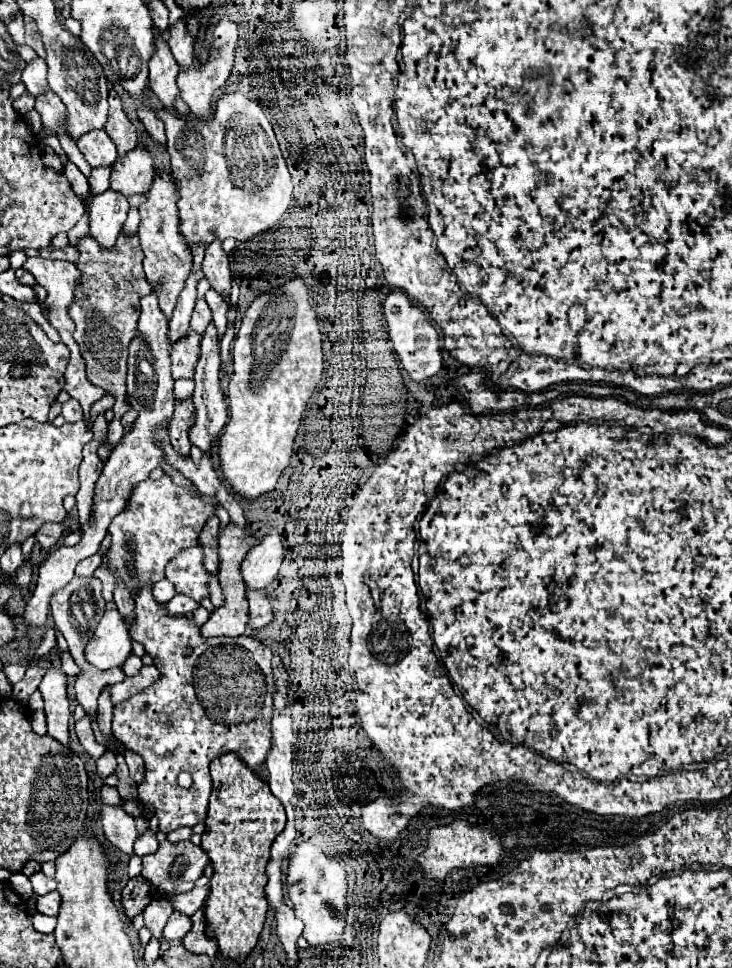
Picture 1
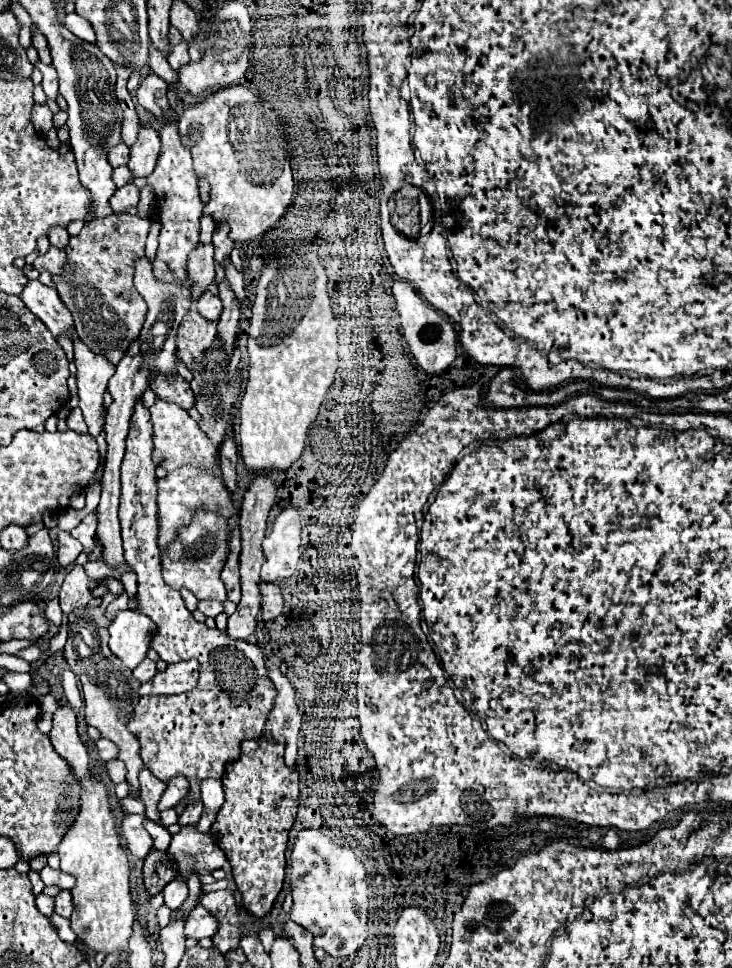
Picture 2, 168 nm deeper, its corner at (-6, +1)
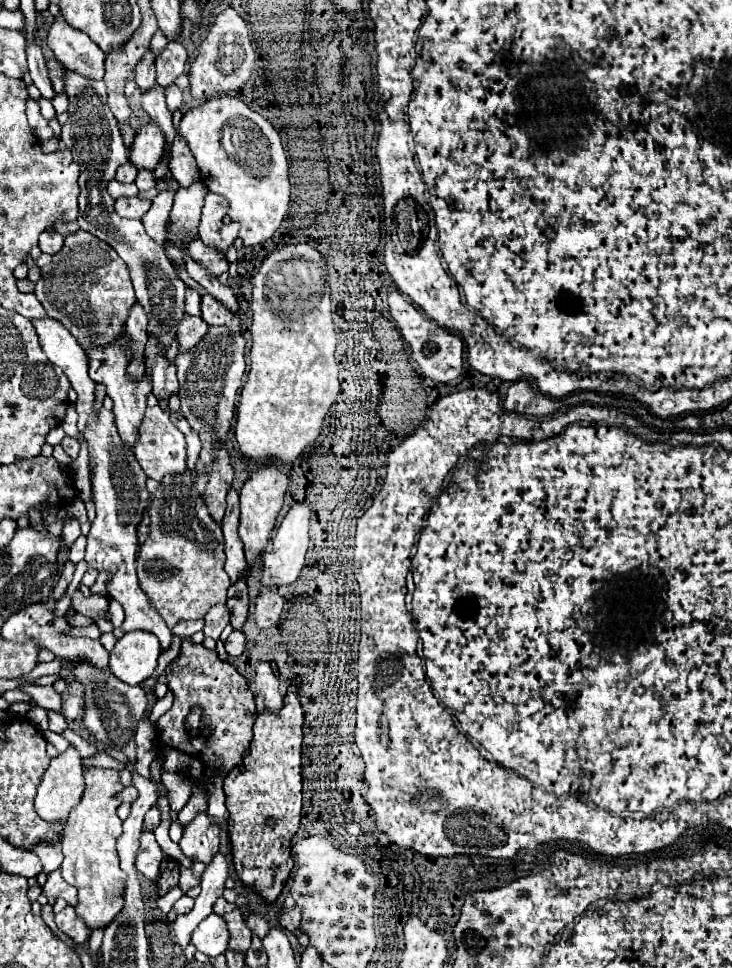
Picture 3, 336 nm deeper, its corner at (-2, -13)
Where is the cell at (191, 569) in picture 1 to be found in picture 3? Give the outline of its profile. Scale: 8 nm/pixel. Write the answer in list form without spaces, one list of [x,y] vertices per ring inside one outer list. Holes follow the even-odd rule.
[[[182,474],[180,478],[164,478],[160,488],[152,496],[152,534],[148,542],[140,546],[138,552],[138,576],[140,588],[152,600],[154,610],[164,618],[168,628],[172,628],[180,620],[202,620],[206,612],[226,602],[226,590],[230,586],[230,578],[224,572],[224,538],[220,524],[210,516],[204,500],[192,488],[192,476]]]

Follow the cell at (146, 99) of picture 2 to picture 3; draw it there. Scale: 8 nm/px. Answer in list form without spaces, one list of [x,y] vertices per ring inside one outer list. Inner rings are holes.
[[[148,52],[140,60],[140,66],[136,68],[136,84],[140,86],[142,92],[152,90],[152,88],[158,86],[158,82],[156,82],[156,66],[154,66],[154,54],[152,52]]]

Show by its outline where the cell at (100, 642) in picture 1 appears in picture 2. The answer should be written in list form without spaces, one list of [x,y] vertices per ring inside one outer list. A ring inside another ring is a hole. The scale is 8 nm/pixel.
[[[122,610],[110,622],[110,650],[128,668],[136,668],[150,650],[150,640],[156,634],[156,624],[142,612]]]

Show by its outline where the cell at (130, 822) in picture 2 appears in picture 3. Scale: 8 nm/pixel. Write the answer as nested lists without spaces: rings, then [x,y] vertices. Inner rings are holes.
[[[142,832],[140,836],[140,850],[136,854],[136,868],[150,880],[158,880],[160,876],[160,858],[162,848],[154,840],[152,832]]]

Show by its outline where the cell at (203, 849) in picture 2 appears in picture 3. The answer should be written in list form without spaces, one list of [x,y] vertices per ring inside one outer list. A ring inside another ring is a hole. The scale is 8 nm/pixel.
[[[198,814],[186,828],[182,834],[180,850],[184,852],[184,856],[192,858],[194,862],[202,862],[208,864],[212,862],[212,858],[218,852],[218,834],[220,834],[220,826],[212,824],[210,818],[206,814]]]

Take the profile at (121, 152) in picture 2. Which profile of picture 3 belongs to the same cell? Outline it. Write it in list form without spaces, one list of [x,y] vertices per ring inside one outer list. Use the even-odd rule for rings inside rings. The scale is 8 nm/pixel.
[[[126,162],[126,164],[122,164],[118,170],[116,170],[116,180],[118,182],[134,182],[136,180],[136,170],[132,170],[132,166]]]

